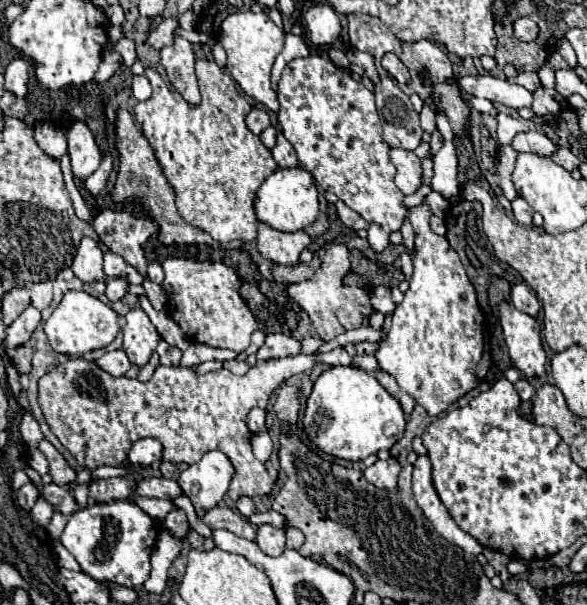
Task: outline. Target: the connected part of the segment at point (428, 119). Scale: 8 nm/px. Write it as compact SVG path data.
M423 105L423 111L421 111L421 127L427 133L433 133L433 129L435 129L435 113L433 113L433 109L429 105Z

